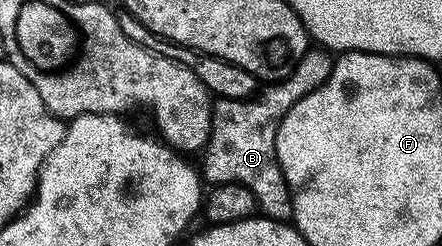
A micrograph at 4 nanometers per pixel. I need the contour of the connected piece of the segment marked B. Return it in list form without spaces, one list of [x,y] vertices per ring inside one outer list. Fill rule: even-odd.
[[[311,46],[304,53],[304,57],[300,57],[300,61],[295,65],[294,71],[290,75],[288,80],[288,86],[290,86],[290,95],[282,96],[278,95],[275,97],[271,103],[254,103],[255,101],[243,101],[241,99],[218,99],[215,102],[214,112],[213,107],[208,115],[208,138],[206,140],[206,146],[204,148],[204,156],[206,155],[206,160],[203,161],[202,167],[200,163],[200,171],[204,176],[205,182],[207,184],[213,185],[216,183],[239,183],[240,185],[244,185],[248,189],[252,189],[252,193],[258,199],[258,206],[261,208],[263,212],[269,218],[276,219],[279,221],[286,221],[291,218],[294,214],[294,200],[290,198],[290,186],[286,183],[286,178],[282,176],[282,170],[280,169],[280,165],[278,164],[278,154],[276,153],[276,133],[278,132],[278,120],[282,118],[284,114],[284,108],[290,107],[296,101],[300,101],[307,95],[308,93],[312,93],[316,88],[320,85],[324,85],[328,81],[328,77],[332,73],[332,69],[334,68],[335,56],[331,54],[331,52],[317,46]]]

